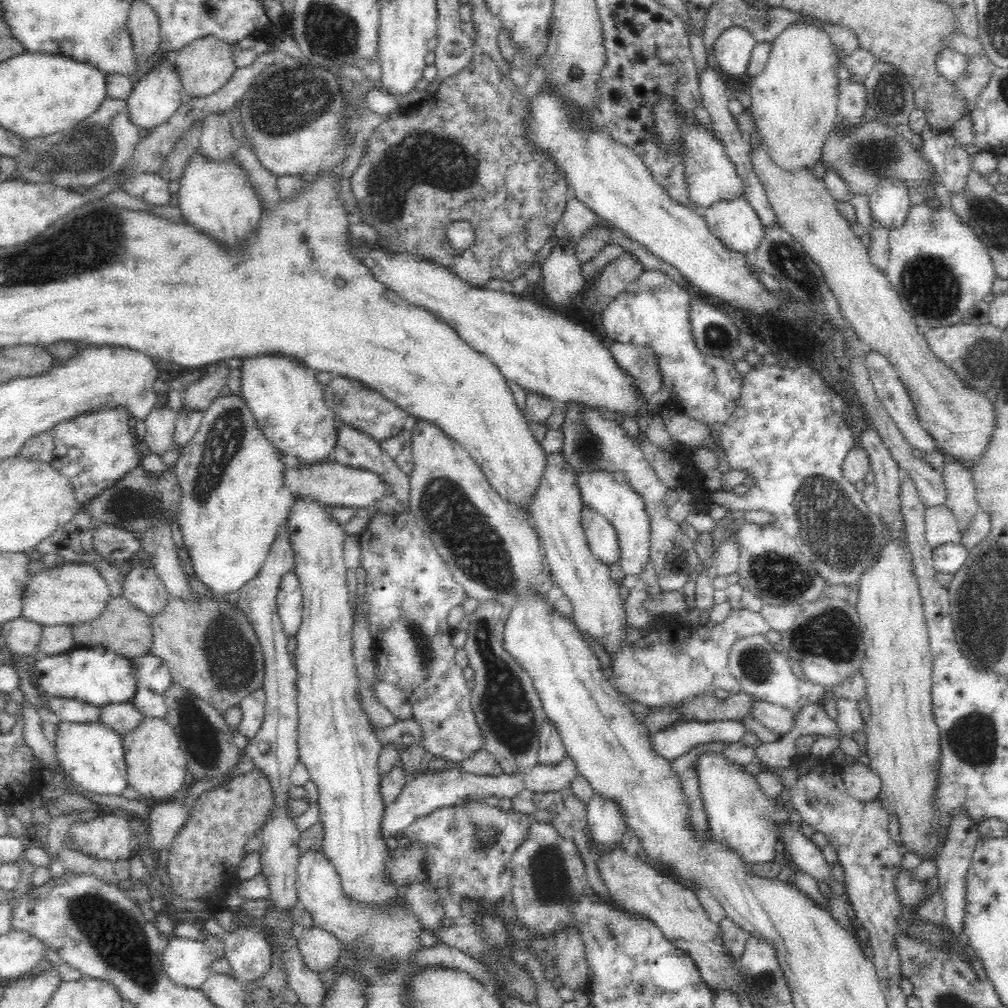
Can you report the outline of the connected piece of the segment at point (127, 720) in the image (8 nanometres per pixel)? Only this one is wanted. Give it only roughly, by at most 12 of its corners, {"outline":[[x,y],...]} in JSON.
{"outline":[[131,702],[100,706],[100,723],[126,736],[144,716]]}

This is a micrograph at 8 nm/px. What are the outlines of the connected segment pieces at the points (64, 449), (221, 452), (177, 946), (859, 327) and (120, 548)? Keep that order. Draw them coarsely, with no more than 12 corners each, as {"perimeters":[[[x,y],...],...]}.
{"perimeters":[[[128,409],[51,429],[78,507],[139,465]],[[217,396],[172,471],[194,576],[260,572],[294,501],[241,396]],[[170,937],[161,954],[178,987],[201,989],[212,974],[202,940]],[[810,168],[754,171],[783,230],[821,269],[924,427],[971,466],[993,403],[932,353]],[[112,524],[94,527],[94,550],[106,562],[130,560],[138,533]]]}

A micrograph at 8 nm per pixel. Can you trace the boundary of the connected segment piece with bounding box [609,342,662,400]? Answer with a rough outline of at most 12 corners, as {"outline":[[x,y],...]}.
{"outline":[[610,344],[619,366],[635,378],[648,400],[662,387],[652,347]]}

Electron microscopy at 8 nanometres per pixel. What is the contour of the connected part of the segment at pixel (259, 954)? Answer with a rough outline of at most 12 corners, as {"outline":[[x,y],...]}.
{"outline":[[260,925],[203,928],[224,941],[234,979],[247,984],[270,968],[272,947]]}

